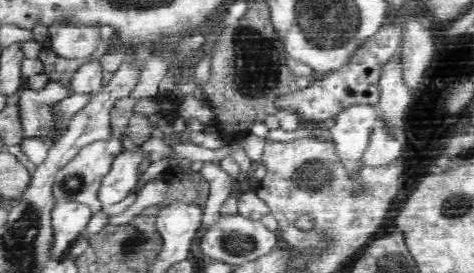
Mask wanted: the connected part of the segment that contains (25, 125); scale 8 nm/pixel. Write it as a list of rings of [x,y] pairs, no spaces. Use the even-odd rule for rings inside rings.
[[[51,81],[41,90],[22,87],[19,102],[19,117],[21,117],[22,129],[26,138],[49,138],[52,136],[57,140],[55,131],[55,117],[53,117],[53,106],[61,100],[73,96],[62,83]]]

